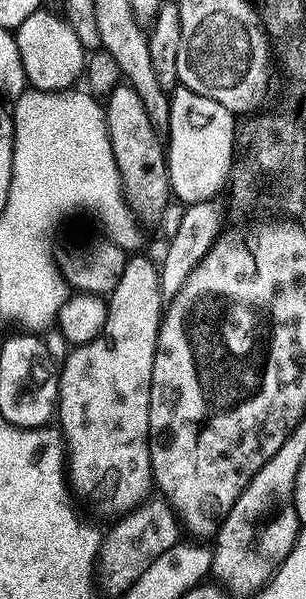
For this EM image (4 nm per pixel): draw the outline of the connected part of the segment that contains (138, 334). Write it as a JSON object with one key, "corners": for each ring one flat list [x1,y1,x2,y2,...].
{"corners":[[131,256,124,267,124,275,120,278,114,290,108,295,108,319,104,323,104,331,92,343,87,345,76,345,69,350,65,361,61,362,58,375,58,408,56,410,57,420,68,448,68,481,75,494,83,493,86,497,106,497,106,501,117,511,129,511,136,505,142,504,152,493,152,467,150,466,150,428,148,427,148,407,150,406,150,385,152,383,152,363,158,346,158,331,162,328,164,316,164,302,160,291,159,266,154,265,146,257]]}

